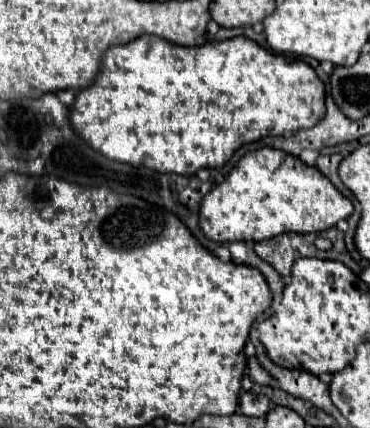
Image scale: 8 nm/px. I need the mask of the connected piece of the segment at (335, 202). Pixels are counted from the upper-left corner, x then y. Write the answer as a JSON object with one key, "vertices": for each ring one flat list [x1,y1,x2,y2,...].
{"vertices":[[258,148,246,152,236,166,226,174,224,182,216,184,200,202,198,208,198,224,206,238,214,242,260,242,272,236,287,232,322,232,336,226,338,220,344,220,352,214,352,202,344,198,334,184,314,166,300,162,296,156,286,154,276,148]]}

